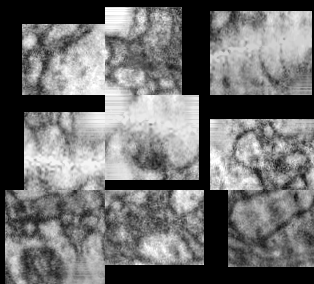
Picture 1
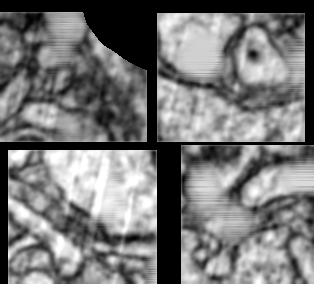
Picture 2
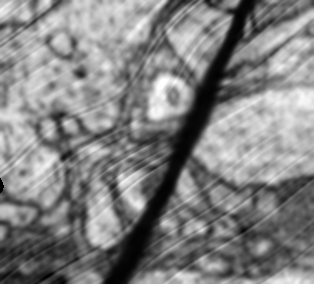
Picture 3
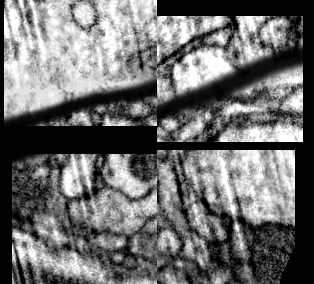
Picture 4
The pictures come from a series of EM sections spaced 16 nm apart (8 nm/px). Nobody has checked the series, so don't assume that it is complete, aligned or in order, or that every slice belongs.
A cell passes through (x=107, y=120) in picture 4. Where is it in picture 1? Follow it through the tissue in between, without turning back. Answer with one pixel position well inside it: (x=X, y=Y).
(x=39, y=268)

